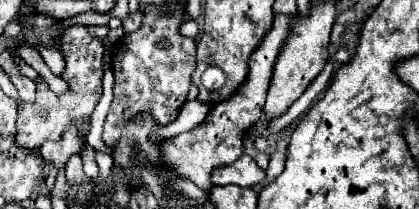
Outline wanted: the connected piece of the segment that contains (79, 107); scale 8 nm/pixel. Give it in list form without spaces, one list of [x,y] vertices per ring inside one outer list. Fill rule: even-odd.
[[[75,25],[65,31],[61,37],[61,53],[65,57],[67,69],[63,73],[63,79],[69,83],[71,91],[63,97],[57,97],[49,91],[47,83],[41,81],[37,87],[37,101],[32,104],[22,103],[19,101],[20,109],[17,113],[17,143],[27,149],[39,149],[45,139],[49,141],[59,141],[61,135],[65,133],[69,123],[75,123],[79,129],[79,137],[85,137],[81,123],[83,117],[89,117],[99,101],[101,93],[101,79],[103,79],[103,45],[101,39],[91,37],[87,33],[85,25]],[[44,114],[44,115],[41,115]]]

